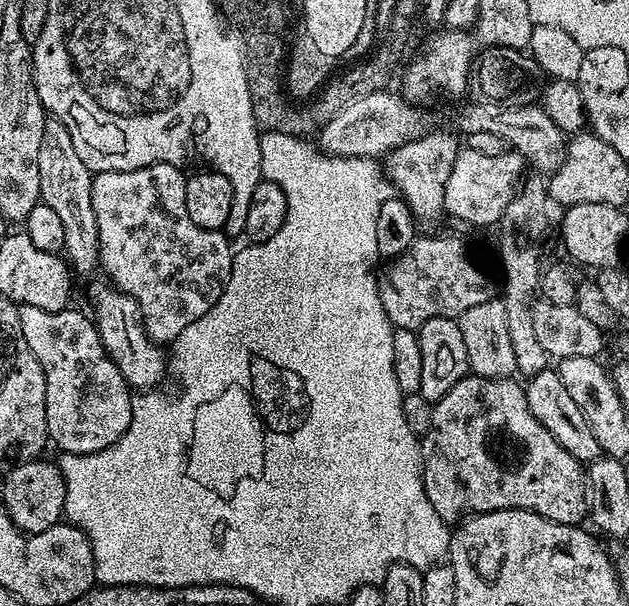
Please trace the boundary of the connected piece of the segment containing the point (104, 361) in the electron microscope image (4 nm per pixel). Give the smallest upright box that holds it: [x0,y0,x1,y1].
[18,306,133,454]

